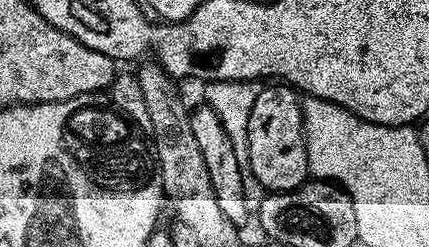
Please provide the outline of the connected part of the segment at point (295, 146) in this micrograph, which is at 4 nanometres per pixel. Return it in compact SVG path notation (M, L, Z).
M265 85L251 108L247 126L250 165L266 192L293 191L310 178L301 105L302 100L294 88L288 85Z

